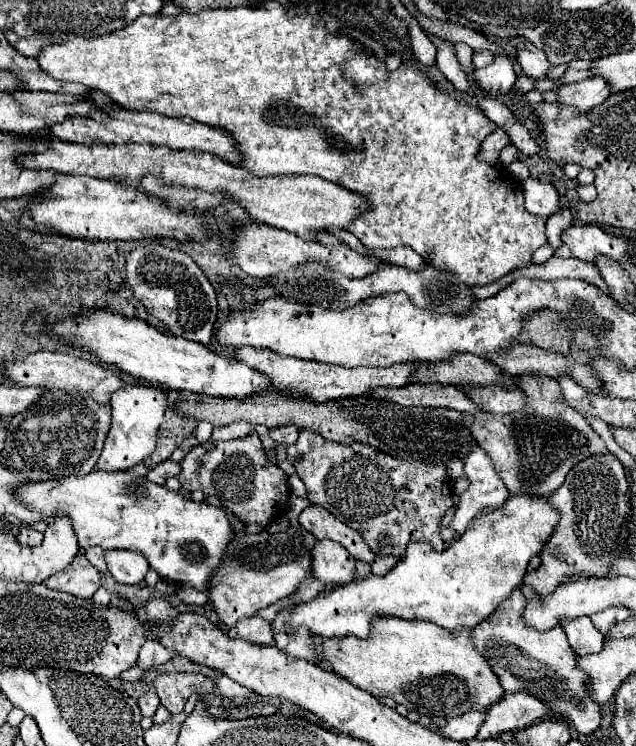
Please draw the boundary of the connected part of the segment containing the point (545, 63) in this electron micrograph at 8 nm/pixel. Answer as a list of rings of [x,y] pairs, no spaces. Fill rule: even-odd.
[[[524,41],[524,47],[518,49],[518,63],[522,65],[522,73],[530,79],[546,79],[550,69],[554,67],[548,57],[544,57],[542,49],[536,49],[532,43]]]

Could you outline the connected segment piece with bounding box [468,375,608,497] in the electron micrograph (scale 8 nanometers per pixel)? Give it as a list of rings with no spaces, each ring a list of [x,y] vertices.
[[[518,375],[520,387],[528,395],[528,409],[520,413],[494,415],[476,413],[468,425],[478,445],[490,455],[498,477],[512,497],[548,497],[562,483],[568,471],[588,455],[606,455],[608,449],[586,419],[564,405],[556,379],[546,375]]]

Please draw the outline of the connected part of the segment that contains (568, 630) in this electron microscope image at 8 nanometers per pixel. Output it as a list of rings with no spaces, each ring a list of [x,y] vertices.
[[[578,617],[578,619],[566,619],[562,621],[562,629],[568,637],[570,647],[576,651],[578,657],[600,653],[604,635],[594,627],[590,617]]]

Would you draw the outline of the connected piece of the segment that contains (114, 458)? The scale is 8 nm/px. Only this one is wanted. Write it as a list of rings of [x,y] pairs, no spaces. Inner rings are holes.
[[[124,385],[112,395],[112,427],[104,441],[102,455],[98,459],[96,471],[128,471],[142,463],[156,445],[156,433],[164,415],[166,393],[156,387],[142,385]]]

